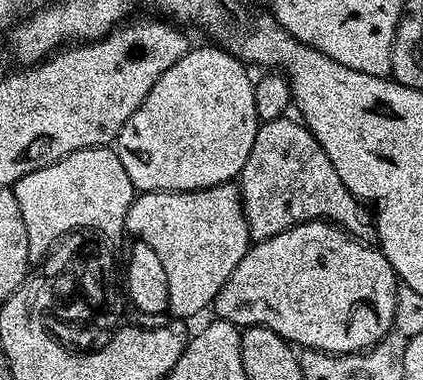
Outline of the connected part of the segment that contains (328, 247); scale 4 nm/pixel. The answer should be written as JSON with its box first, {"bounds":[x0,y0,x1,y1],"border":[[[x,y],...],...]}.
{"bounds":[213,219,396,355],"border":[[[314,219],[248,247],[237,269],[229,273],[229,281],[221,285],[213,311],[218,318],[234,323],[240,329],[273,329],[273,333],[299,349],[347,355],[374,347],[393,331],[396,290],[396,273],[378,246],[355,239],[333,223]]]}

